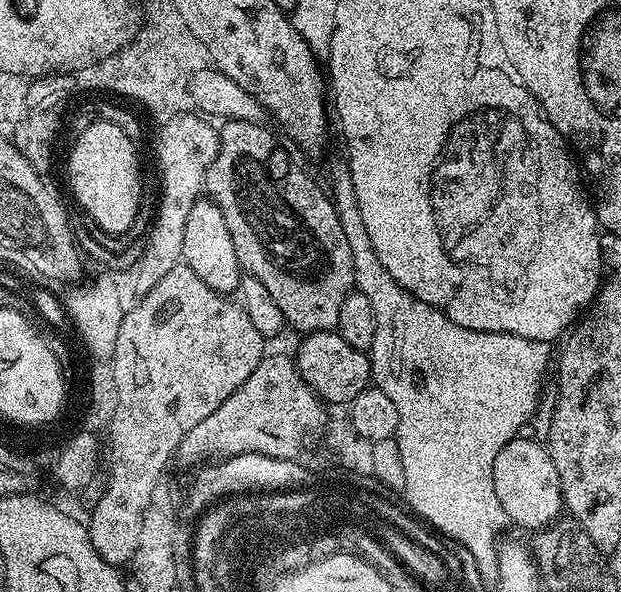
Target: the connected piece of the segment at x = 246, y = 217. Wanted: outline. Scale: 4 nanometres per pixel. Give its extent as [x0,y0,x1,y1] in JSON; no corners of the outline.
[204,121,354,334]

